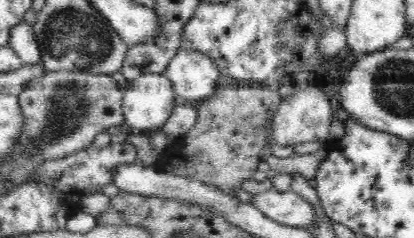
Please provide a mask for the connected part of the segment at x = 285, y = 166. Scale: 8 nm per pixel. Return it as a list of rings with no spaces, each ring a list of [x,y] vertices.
[[[325,146],[311,154],[293,153],[289,157],[281,158],[272,156],[266,162],[278,174],[293,174],[293,172],[304,176],[307,179],[314,178],[319,164],[322,164],[323,158],[327,158]]]

